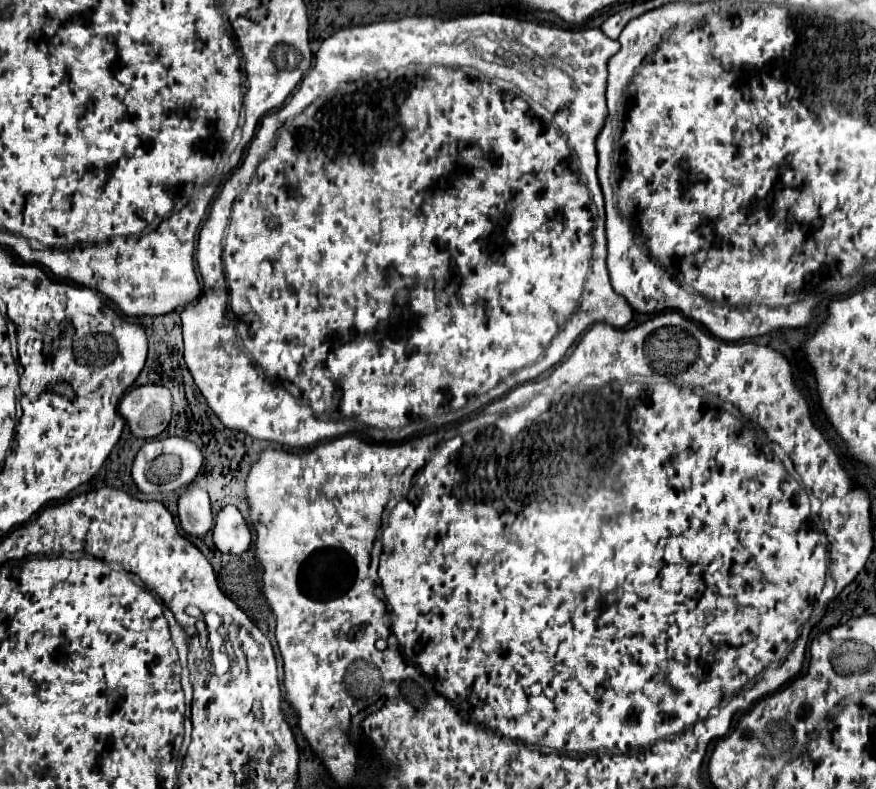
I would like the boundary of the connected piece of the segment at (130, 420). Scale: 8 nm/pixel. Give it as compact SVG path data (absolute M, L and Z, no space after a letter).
M157 384L131 388L123 396L119 412L133 436L155 438L167 428L171 420L171 394L165 386Z

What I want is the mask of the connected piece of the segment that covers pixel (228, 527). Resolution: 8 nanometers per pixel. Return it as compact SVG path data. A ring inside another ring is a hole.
M225 506L213 526L213 542L223 554L243 554L251 546L251 530L247 520L235 506Z

